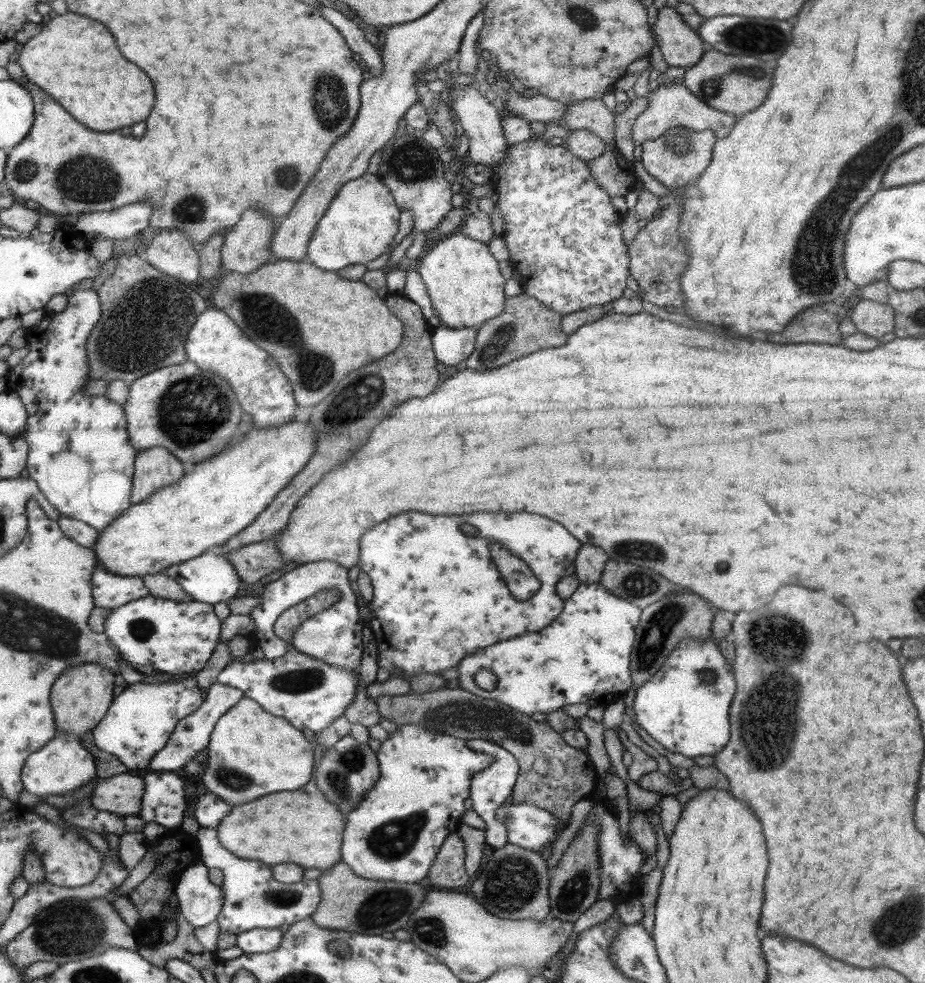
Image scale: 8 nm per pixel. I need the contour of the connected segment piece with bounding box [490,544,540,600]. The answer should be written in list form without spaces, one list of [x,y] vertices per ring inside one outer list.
[[[492,544],[490,546],[496,566],[510,588],[510,594],[516,600],[526,600],[536,594],[539,589],[539,580],[534,576],[530,567],[519,557],[510,552],[506,546]]]

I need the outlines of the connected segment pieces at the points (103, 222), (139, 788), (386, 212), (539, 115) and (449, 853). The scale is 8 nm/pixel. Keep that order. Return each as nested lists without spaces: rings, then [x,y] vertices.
[[[134,204],[109,211],[80,213],[74,228],[89,241],[95,236],[108,240],[126,239],[149,225],[152,211],[148,204]]]
[[[128,773],[105,779],[91,793],[91,804],[96,810],[106,810],[120,816],[140,813],[144,795],[144,780]]]
[[[367,171],[354,180],[345,182],[338,191],[338,194],[329,203],[329,207],[316,225],[308,242],[307,262],[310,262],[321,270],[338,272],[342,268],[351,265],[366,265],[388,250],[394,236],[398,232],[398,219],[401,208],[394,200],[390,189],[376,176]]]
[[[511,87],[506,101],[508,109],[517,117],[528,122],[555,123],[567,113],[567,105],[542,94],[536,97],[524,97]]]
[[[457,831],[451,832],[442,843],[427,876],[434,884],[432,887],[440,886],[443,890],[467,884],[469,876],[464,870],[464,843]]]

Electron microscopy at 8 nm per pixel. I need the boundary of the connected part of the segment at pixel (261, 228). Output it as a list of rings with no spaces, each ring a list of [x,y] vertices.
[[[247,208],[242,213],[241,219],[225,234],[221,246],[223,271],[250,275],[250,272],[260,269],[265,263],[277,261],[269,248],[277,226],[269,216],[265,215],[265,212],[266,210],[260,208]]]

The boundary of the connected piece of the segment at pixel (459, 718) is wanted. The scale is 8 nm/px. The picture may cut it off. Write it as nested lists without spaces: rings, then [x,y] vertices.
[[[458,678],[446,680],[444,687],[425,693],[380,695],[376,700],[378,712],[382,717],[379,724],[389,734],[394,733],[399,725],[422,725],[440,734],[460,737],[467,741],[475,738],[488,739],[511,752],[519,765],[518,779],[511,801],[516,804],[527,802],[538,806],[550,812],[559,824],[560,833],[557,840],[547,844],[543,853],[543,859],[550,870],[548,879],[552,880],[552,869],[558,864],[562,854],[575,839],[584,820],[592,811],[594,802],[590,797],[599,780],[587,752],[572,748],[562,738],[562,732],[576,728],[578,721],[562,709],[549,712],[543,718],[517,712],[510,706],[480,698],[468,690],[460,689]]]

